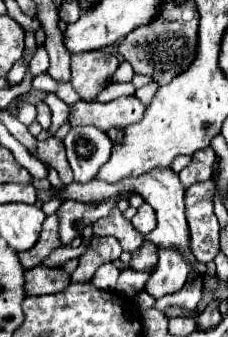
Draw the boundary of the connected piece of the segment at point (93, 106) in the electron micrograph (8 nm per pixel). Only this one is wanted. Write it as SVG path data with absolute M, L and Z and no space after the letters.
M133 94L123 96L107 104L99 102L77 102L71 106L71 118L69 122L73 126L81 124L93 124L101 130L109 130L113 126L129 126L143 118L145 104Z

